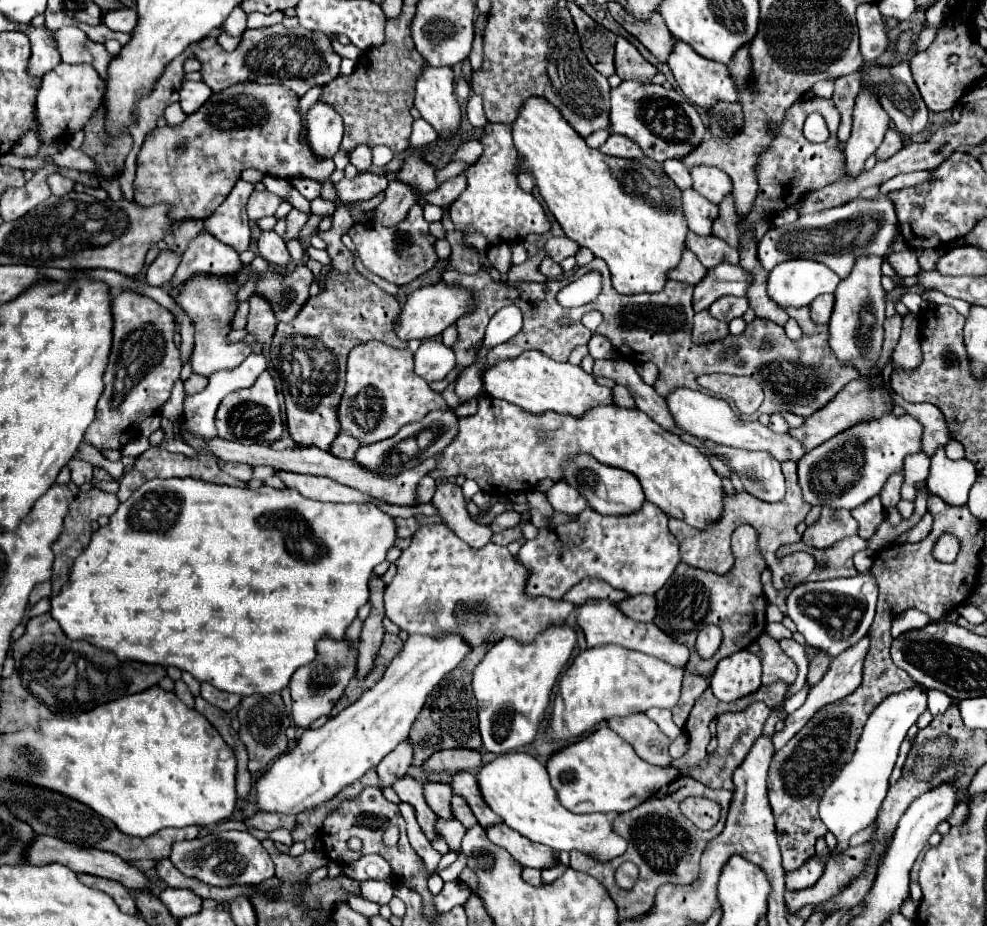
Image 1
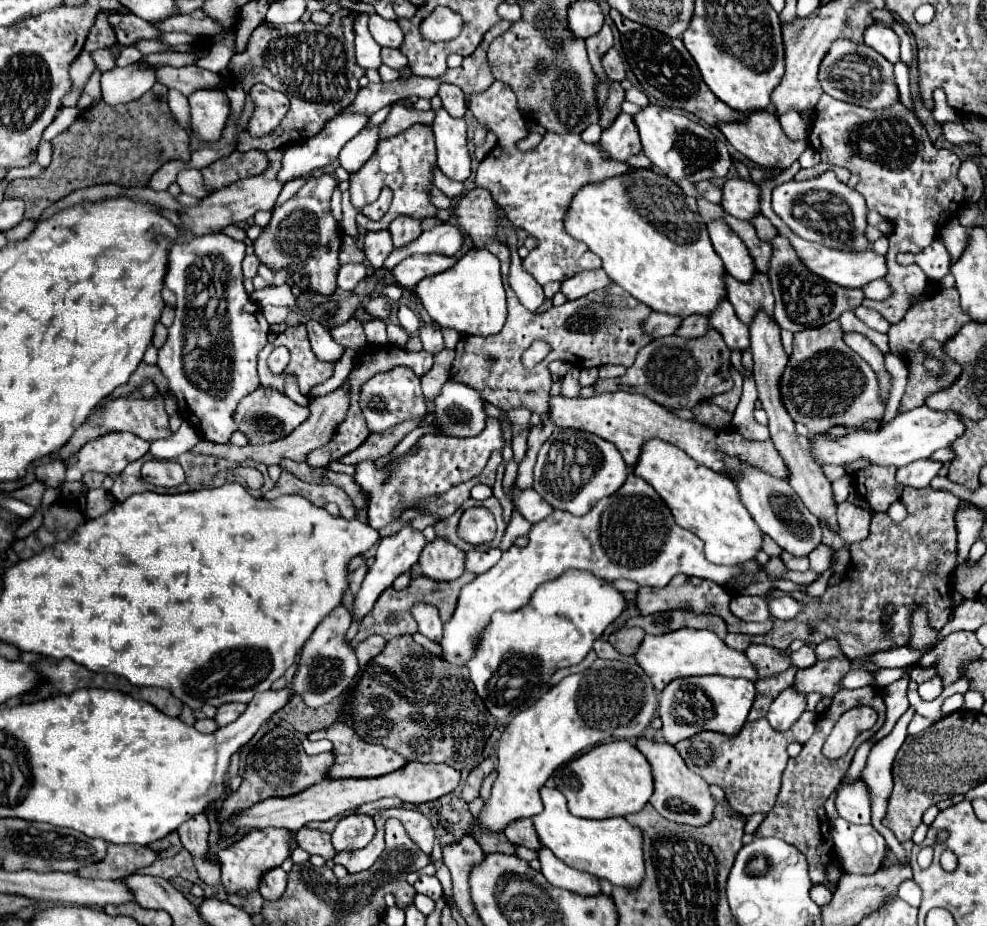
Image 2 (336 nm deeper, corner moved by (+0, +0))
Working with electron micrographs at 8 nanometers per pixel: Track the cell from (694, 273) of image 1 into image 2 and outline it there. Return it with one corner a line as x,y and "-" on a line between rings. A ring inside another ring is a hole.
723,301
709,321
711,327
721,333
731,351
743,353
745,349
749,349
749,327
741,323
739,317
735,317
733,305
729,301

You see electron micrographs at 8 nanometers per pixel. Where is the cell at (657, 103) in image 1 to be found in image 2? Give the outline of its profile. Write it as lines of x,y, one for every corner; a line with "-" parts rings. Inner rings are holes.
647,105
641,113
635,115
635,125
641,135
641,145
645,155
653,161
655,167
667,173
671,179
687,179
699,183
705,179
723,179
731,169
731,155
727,145
717,141
711,131
691,121
685,113
663,109
659,105

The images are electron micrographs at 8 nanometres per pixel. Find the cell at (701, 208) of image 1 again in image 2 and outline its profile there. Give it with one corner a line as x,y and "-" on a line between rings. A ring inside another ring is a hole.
723,219
711,221
707,229
713,249
723,259
727,273
737,281
751,281
751,277
755,275
755,263
745,243
729,229
727,223
723,223

